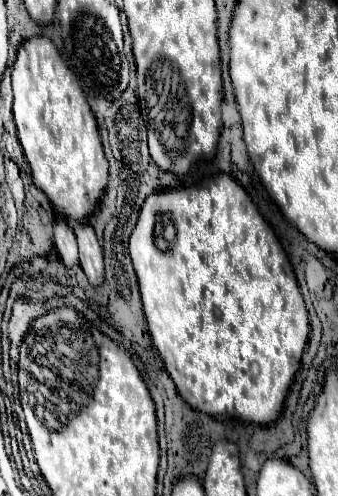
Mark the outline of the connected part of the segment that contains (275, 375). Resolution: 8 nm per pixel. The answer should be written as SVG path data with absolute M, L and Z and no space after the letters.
M219 173L219 175L211 177L205 185L177 187L177 189L169 189L169 191L151 193L151 197L147 197L147 201L143 203L139 221L131 233L129 253L131 253L133 267L135 267L135 273L139 279L139 289L141 289L141 297L143 297L143 309L145 309L149 333L151 333L153 343L159 349L159 353L165 361L165 367L167 367L171 379L175 381L181 397L193 409L199 409L207 415L229 415L229 417L239 417L243 421L271 425L277 419L281 405L285 401L287 389L301 365L301 355L303 355L303 351L307 347L307 339L309 339L309 319L307 319L307 309L305 309L303 295L299 291L295 273L291 269L291 263L287 261L287 255L285 255L275 231L265 221L265 217L259 213L257 205L251 201L251 197L243 189L243 185L237 183L233 177L229 177L227 173Z

